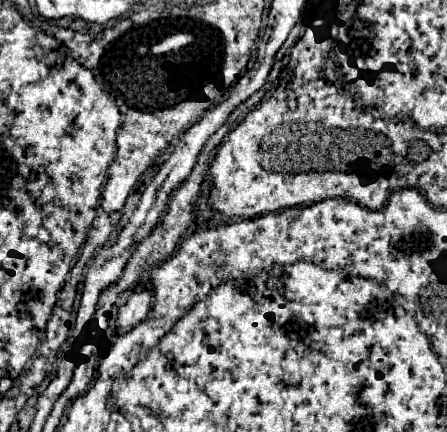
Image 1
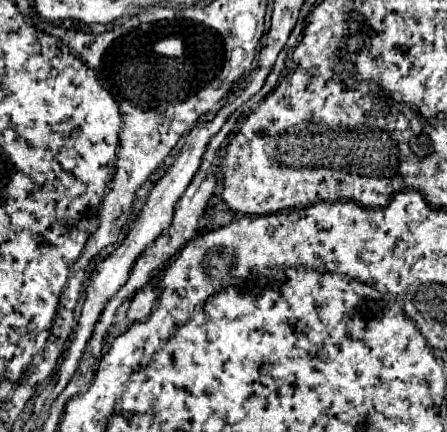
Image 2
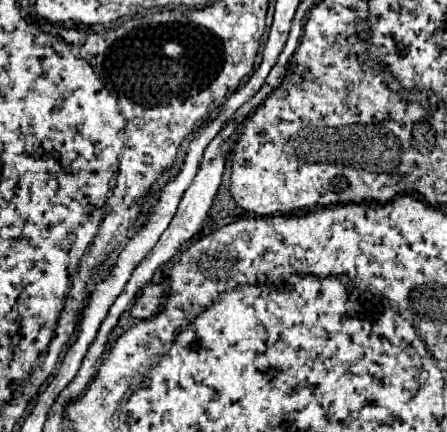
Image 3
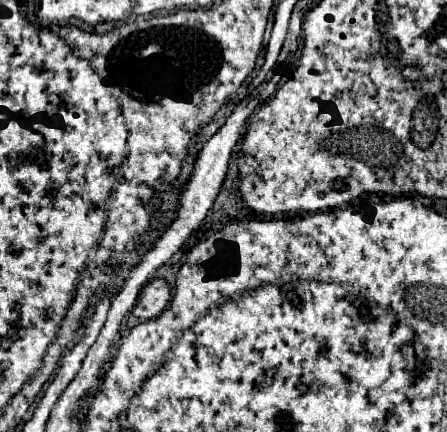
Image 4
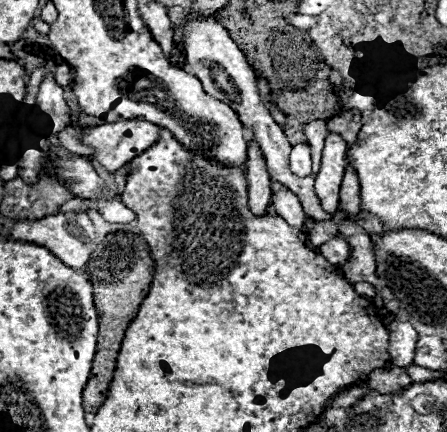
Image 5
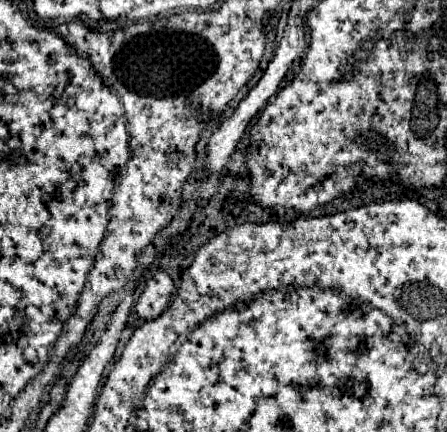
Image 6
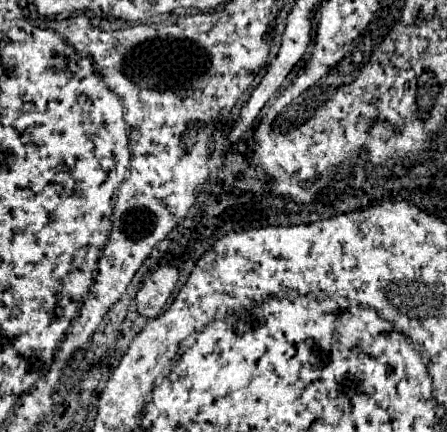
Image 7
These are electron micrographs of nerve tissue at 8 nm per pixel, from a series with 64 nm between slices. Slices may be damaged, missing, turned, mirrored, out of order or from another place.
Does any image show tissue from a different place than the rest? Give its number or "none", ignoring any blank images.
5

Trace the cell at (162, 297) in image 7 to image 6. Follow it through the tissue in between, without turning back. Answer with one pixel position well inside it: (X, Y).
(157, 296)

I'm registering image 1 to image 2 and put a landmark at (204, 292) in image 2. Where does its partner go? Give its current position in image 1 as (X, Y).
(204, 292)

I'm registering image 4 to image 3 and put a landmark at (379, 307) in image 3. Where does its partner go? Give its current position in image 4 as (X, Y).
(379, 307)

